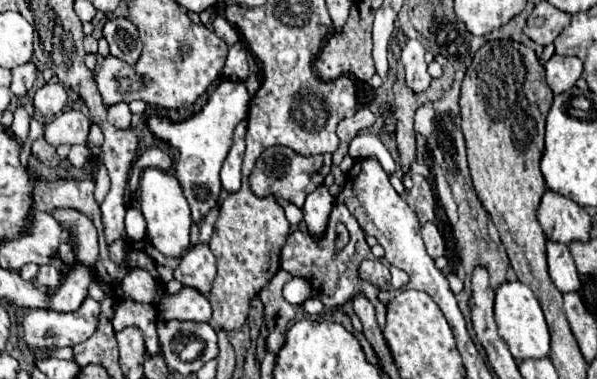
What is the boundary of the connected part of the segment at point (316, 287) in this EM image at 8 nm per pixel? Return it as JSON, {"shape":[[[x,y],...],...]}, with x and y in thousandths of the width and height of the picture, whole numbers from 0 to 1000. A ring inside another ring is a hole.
{"shape":[[[564,533],[558,544],[558,559],[554,559],[554,575],[551,575],[551,596],[548,596],[548,612],[544,612],[544,628],[538,628],[538,639],[528,639],[524,628],[518,628],[514,612],[487,612],[477,649],[471,660],[469,702],[471,710],[481,712],[487,728],[504,728],[511,734],[518,749],[521,749],[521,781],[538,792],[544,813],[568,813],[575,802],[581,802],[585,792],[591,792],[595,781],[608,776],[625,807],[628,807],[628,823],[631,823],[631,850],[635,860],[642,865],[645,860],[645,802],[631,792],[631,760],[618,744],[608,744],[601,739],[598,728],[598,707],[608,686],[615,681],[625,681],[615,639],[611,639],[611,617],[608,607],[601,602],[598,580],[591,570],[581,565],[581,544]],[[575,586],[585,612],[588,612],[588,639],[575,654],[575,660],[564,660],[561,654],[561,633],[564,633],[564,591]]]}

